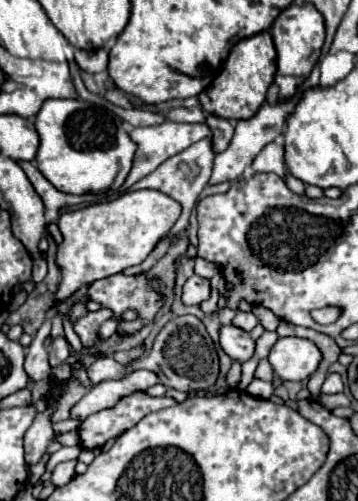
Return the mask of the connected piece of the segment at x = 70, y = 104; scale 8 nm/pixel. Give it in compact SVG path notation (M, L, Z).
M46 99L40 113L36 115L36 131L40 135L40 147L36 153L40 173L58 189L72 195L84 193L100 193L108 191L120 171L120 161L134 159L136 143L130 139L130 133L124 127L124 121L98 105L92 105L82 99Z

